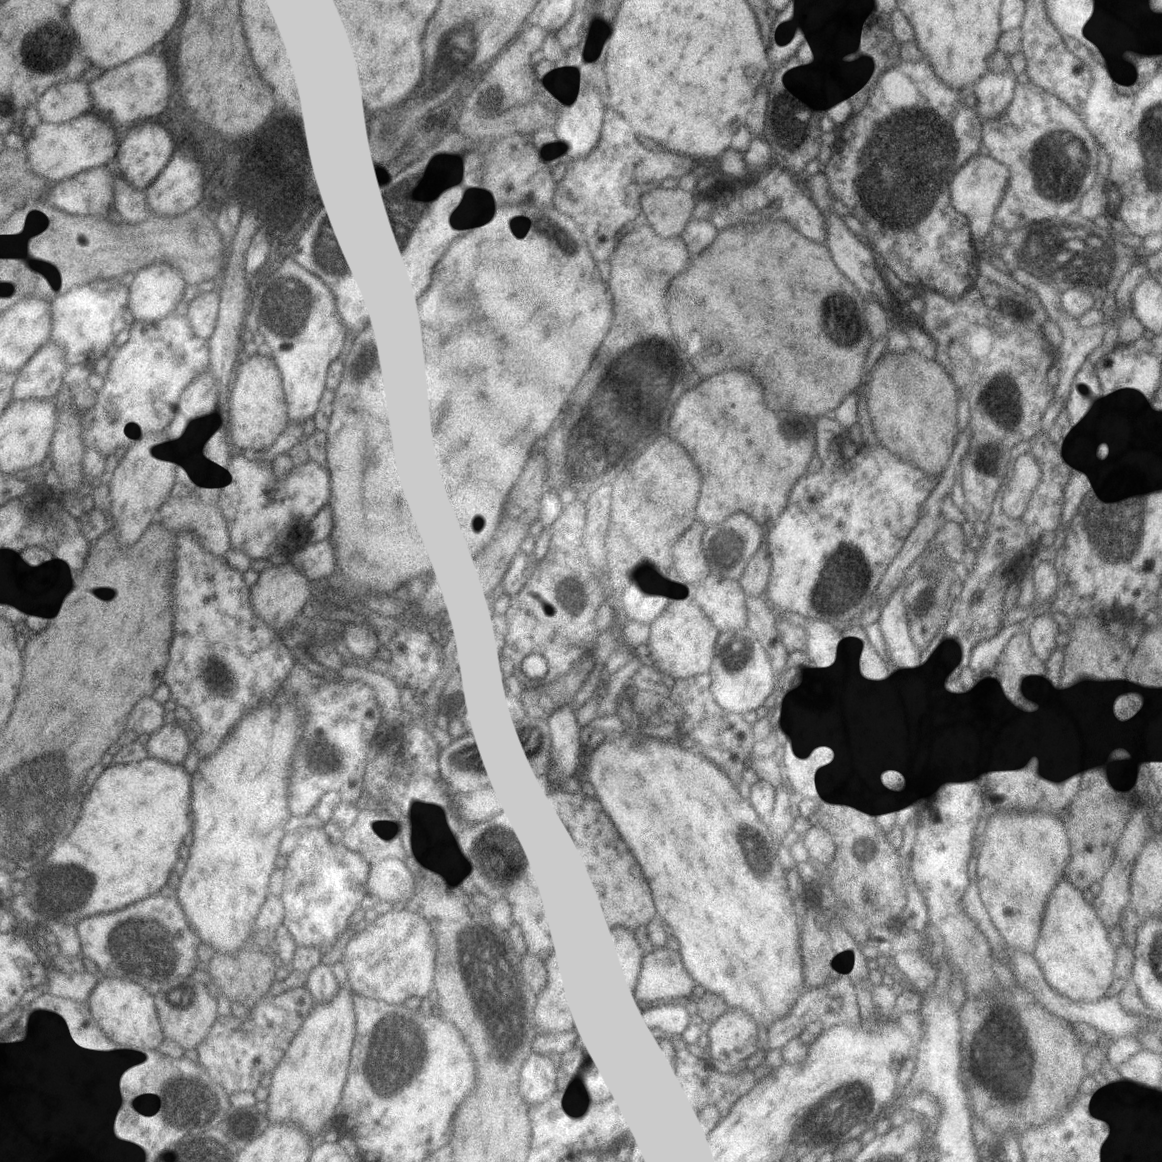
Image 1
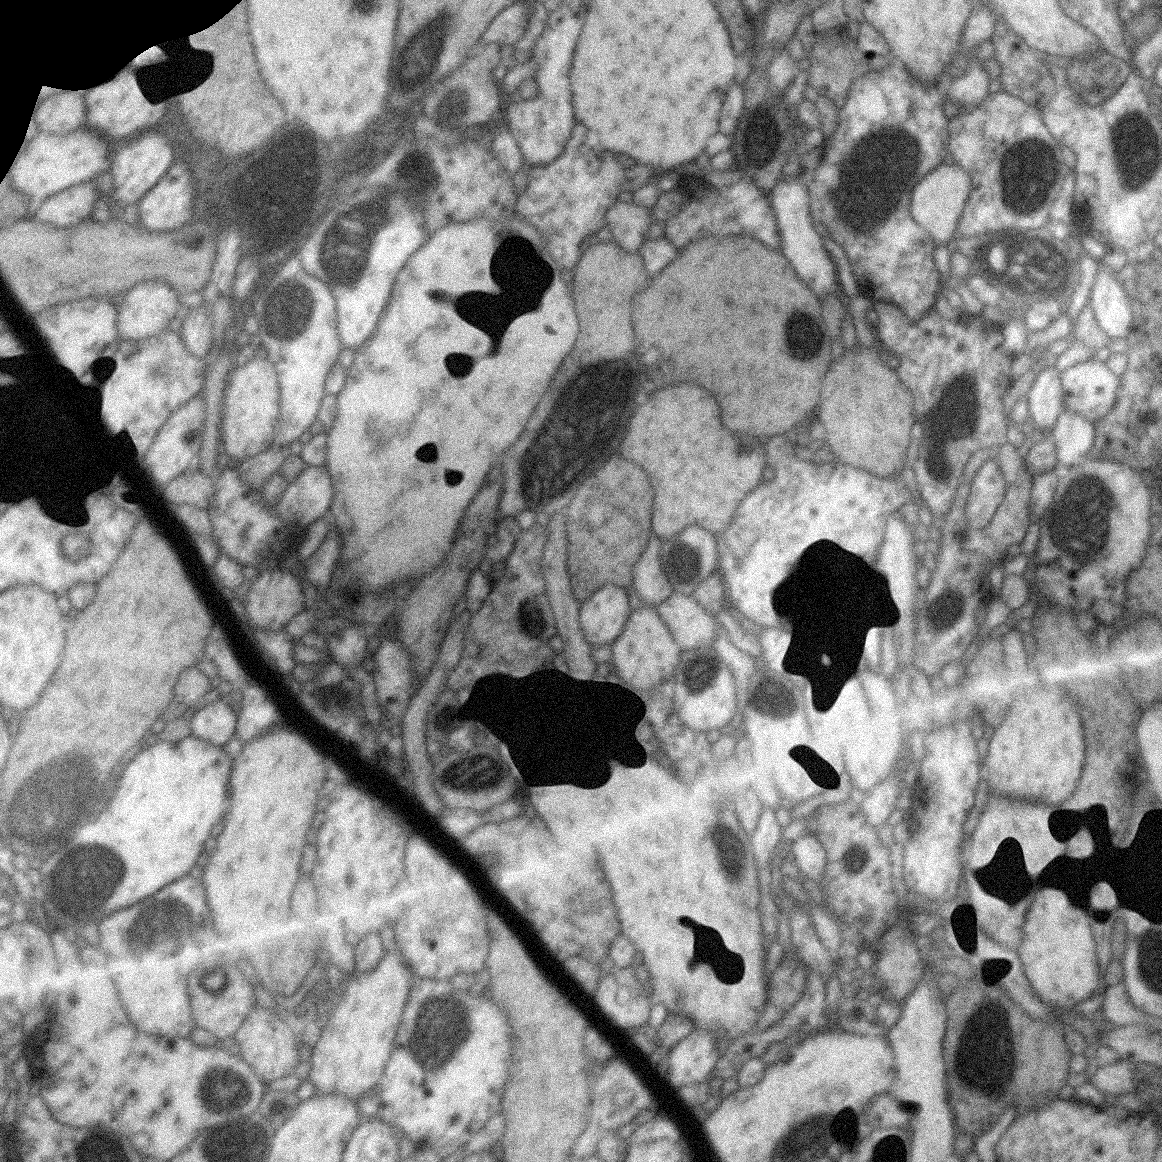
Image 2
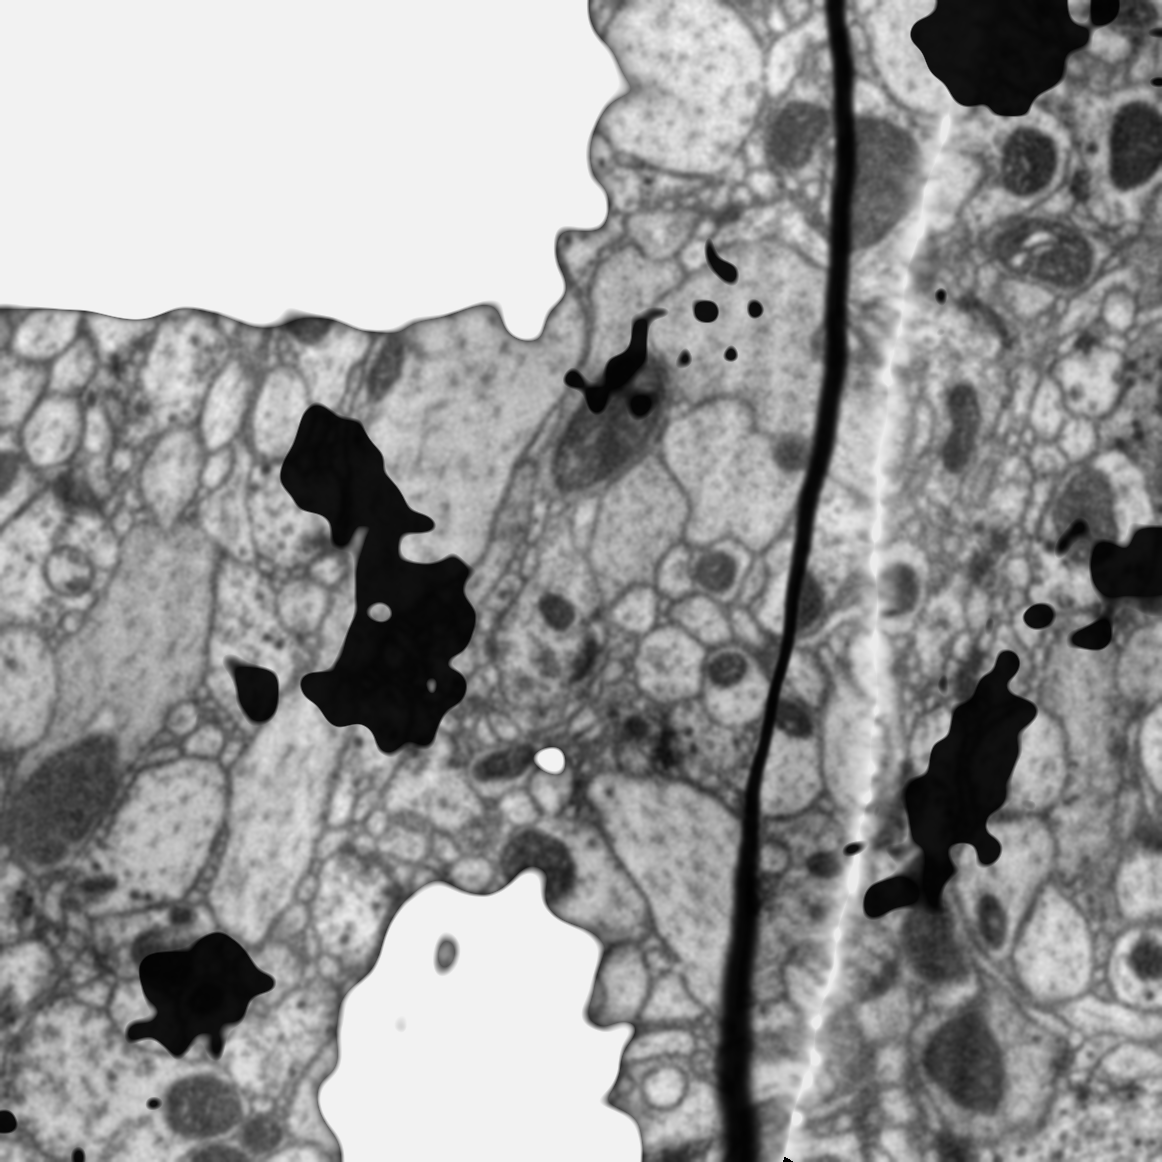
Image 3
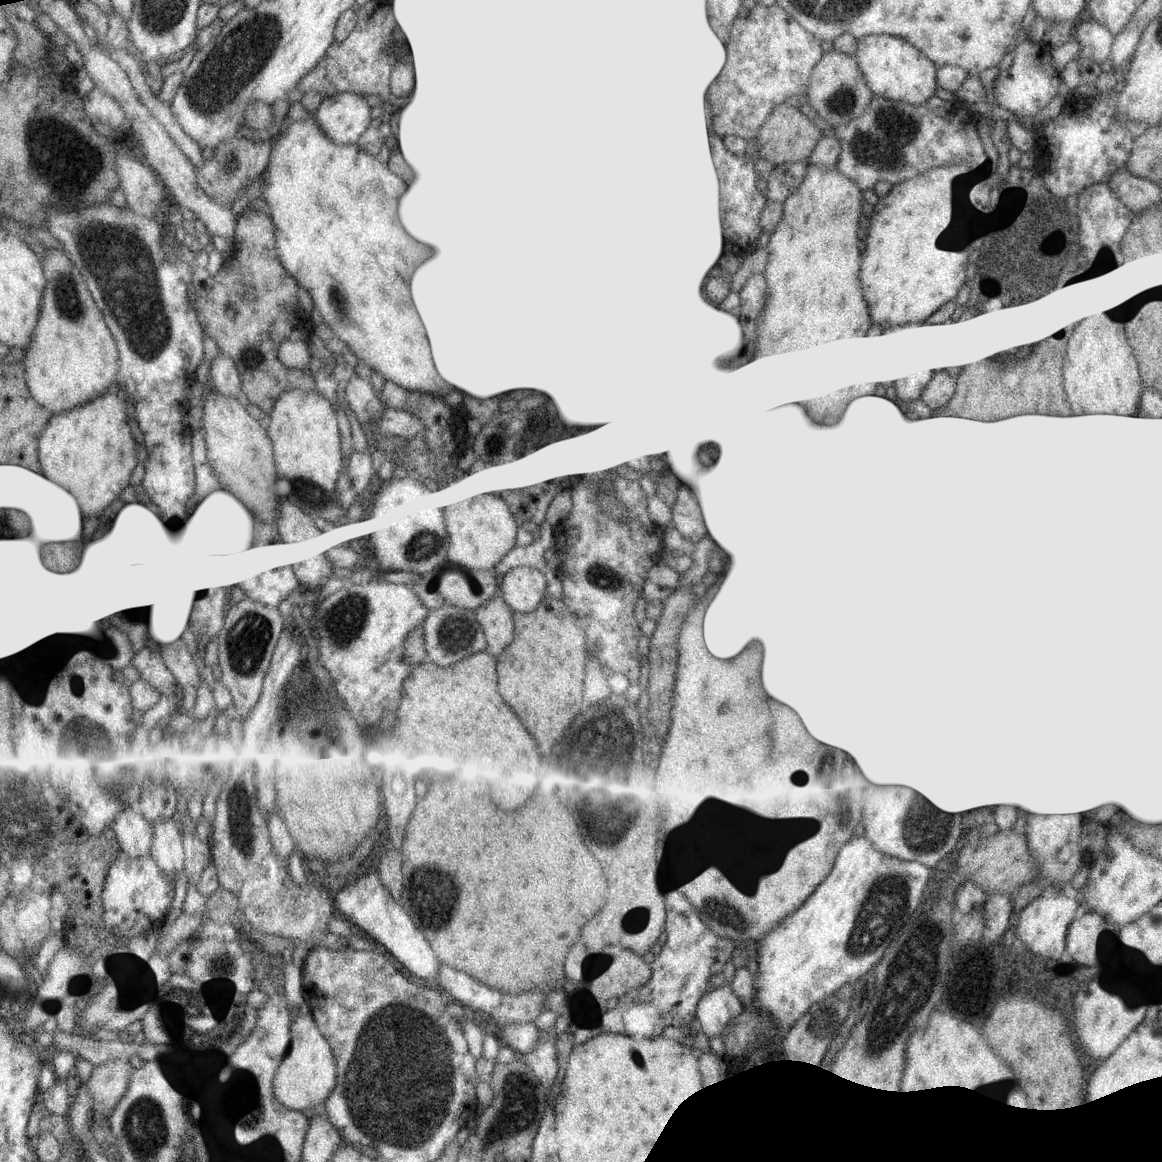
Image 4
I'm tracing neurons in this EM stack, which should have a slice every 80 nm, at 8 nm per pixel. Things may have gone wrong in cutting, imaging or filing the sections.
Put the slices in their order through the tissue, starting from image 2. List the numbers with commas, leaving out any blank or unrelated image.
2, 1, 3, 4

